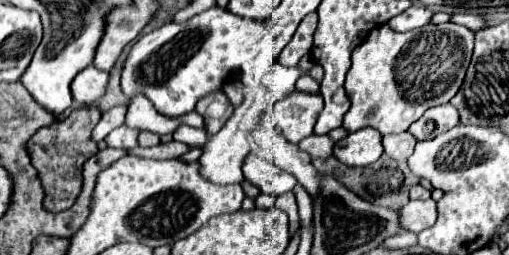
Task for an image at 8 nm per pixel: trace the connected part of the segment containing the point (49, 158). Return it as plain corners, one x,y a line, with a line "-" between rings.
82,107
72,111
62,123
52,123
48,127
38,129
30,141
28,151
32,157
32,165
38,171
44,189
44,209
50,213
60,213
74,205
80,189
82,189
82,165
94,153
98,153
96,143
90,139
94,125
100,121
100,111
96,107

